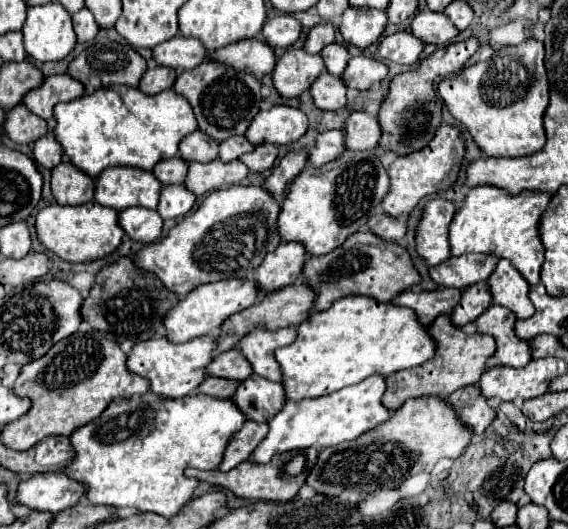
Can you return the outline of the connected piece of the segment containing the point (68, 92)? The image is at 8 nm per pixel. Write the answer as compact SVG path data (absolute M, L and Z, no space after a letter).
M54 74L54 76L48 76L42 82L42 86L30 90L22 102L30 112L48 120L52 118L52 110L58 102L70 102L80 98L82 94L84 94L82 82L78 82L68 74Z

